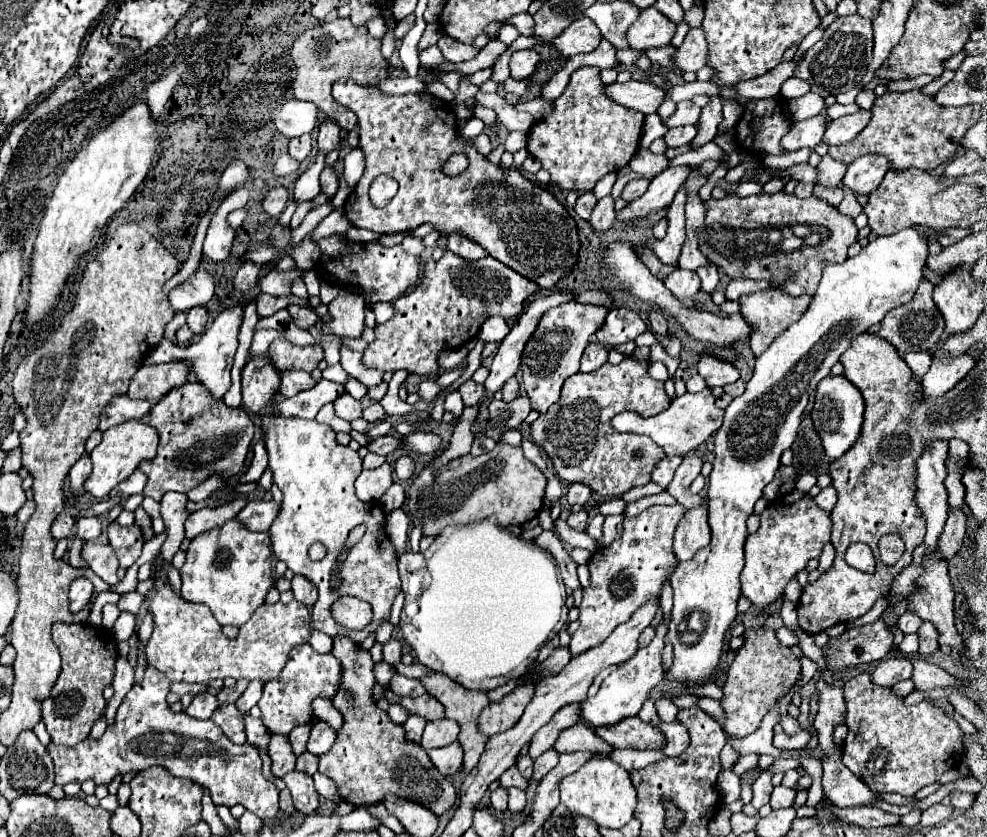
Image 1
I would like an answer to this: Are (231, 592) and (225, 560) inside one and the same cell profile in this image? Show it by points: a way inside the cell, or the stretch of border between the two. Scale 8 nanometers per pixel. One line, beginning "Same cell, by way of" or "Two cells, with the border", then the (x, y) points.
Same cell, by way of (226, 576)

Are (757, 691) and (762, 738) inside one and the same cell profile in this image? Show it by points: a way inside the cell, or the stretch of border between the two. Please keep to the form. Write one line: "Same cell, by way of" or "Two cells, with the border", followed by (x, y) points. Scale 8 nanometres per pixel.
Two cells, with the border (732, 740), (739, 740), (752, 735), (752, 732), (758, 729), (764, 716), (777, 702), (777, 699), (785, 691), (789, 690)

